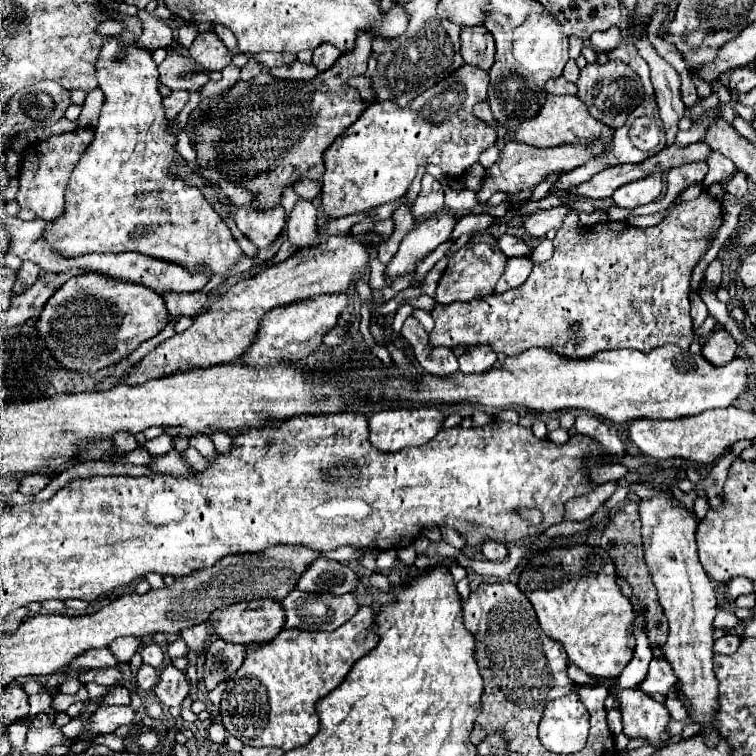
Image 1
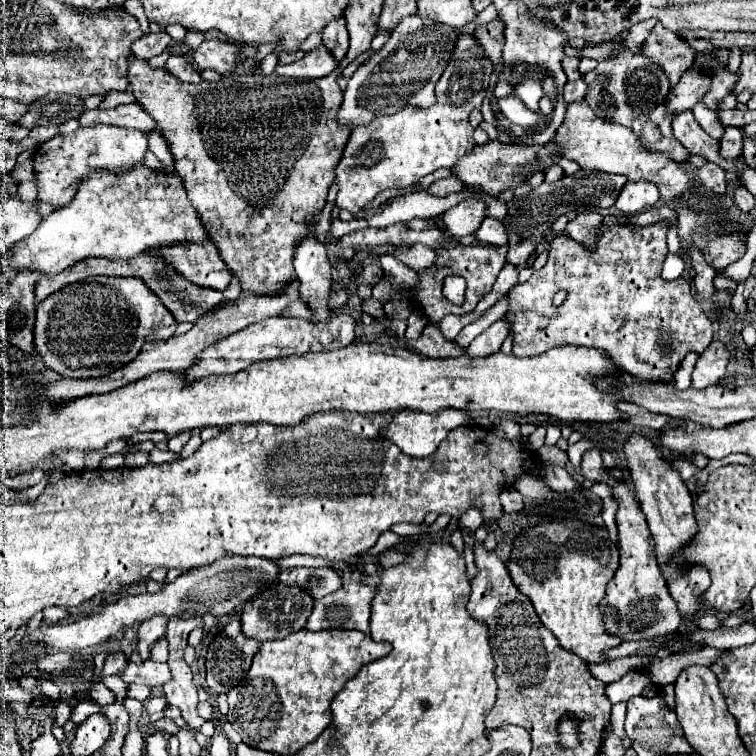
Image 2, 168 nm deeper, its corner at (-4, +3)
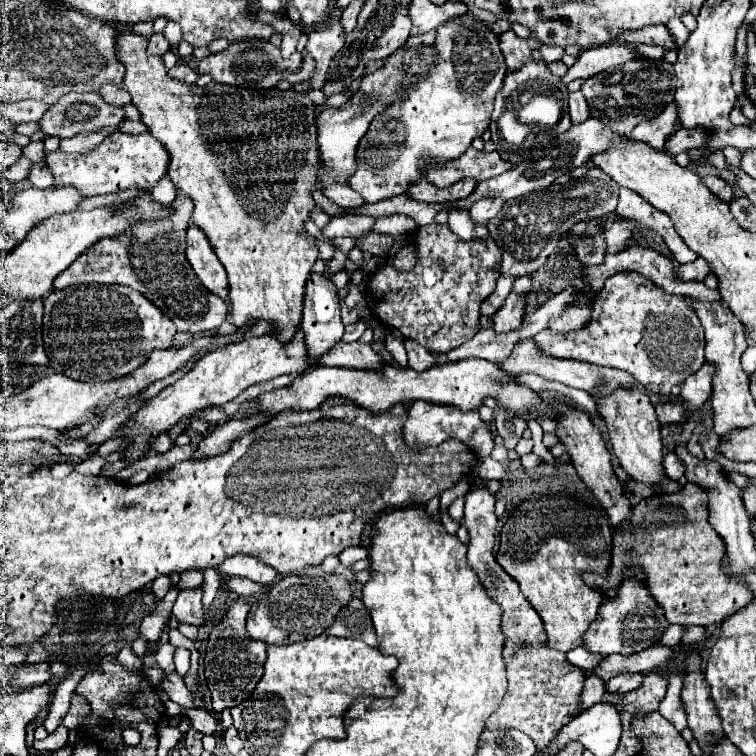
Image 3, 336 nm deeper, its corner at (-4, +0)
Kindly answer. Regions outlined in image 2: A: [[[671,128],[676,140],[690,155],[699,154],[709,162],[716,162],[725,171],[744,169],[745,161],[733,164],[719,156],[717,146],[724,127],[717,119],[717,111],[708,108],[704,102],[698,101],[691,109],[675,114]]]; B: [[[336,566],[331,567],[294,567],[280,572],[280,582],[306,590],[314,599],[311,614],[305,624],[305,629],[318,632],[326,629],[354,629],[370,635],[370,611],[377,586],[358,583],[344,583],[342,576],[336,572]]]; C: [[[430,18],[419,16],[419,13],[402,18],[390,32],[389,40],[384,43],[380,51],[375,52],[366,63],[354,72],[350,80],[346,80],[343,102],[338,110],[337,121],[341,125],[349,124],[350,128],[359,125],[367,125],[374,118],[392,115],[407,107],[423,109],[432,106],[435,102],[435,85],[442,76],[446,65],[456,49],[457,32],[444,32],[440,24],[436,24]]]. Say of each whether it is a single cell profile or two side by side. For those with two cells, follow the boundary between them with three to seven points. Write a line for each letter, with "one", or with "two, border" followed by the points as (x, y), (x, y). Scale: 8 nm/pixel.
A: two, border (691, 109), (690, 111), (695, 121), (711, 137), (718, 140)
B: two, border (343, 582), (339, 589), (314, 599)
C: one

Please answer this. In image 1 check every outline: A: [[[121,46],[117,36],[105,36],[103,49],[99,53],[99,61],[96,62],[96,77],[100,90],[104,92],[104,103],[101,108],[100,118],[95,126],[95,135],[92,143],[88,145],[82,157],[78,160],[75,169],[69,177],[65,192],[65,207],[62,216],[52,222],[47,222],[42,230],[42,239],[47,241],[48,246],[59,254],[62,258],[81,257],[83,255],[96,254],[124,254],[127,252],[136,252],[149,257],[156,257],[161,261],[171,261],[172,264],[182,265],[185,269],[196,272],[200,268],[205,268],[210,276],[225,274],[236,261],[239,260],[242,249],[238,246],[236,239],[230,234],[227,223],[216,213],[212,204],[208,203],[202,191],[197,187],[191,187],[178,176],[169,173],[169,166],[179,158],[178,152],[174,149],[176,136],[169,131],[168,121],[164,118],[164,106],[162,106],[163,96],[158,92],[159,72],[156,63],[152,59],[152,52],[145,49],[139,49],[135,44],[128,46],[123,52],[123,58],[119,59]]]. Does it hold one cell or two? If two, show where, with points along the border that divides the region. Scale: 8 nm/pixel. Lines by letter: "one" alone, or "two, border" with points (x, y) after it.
A: one

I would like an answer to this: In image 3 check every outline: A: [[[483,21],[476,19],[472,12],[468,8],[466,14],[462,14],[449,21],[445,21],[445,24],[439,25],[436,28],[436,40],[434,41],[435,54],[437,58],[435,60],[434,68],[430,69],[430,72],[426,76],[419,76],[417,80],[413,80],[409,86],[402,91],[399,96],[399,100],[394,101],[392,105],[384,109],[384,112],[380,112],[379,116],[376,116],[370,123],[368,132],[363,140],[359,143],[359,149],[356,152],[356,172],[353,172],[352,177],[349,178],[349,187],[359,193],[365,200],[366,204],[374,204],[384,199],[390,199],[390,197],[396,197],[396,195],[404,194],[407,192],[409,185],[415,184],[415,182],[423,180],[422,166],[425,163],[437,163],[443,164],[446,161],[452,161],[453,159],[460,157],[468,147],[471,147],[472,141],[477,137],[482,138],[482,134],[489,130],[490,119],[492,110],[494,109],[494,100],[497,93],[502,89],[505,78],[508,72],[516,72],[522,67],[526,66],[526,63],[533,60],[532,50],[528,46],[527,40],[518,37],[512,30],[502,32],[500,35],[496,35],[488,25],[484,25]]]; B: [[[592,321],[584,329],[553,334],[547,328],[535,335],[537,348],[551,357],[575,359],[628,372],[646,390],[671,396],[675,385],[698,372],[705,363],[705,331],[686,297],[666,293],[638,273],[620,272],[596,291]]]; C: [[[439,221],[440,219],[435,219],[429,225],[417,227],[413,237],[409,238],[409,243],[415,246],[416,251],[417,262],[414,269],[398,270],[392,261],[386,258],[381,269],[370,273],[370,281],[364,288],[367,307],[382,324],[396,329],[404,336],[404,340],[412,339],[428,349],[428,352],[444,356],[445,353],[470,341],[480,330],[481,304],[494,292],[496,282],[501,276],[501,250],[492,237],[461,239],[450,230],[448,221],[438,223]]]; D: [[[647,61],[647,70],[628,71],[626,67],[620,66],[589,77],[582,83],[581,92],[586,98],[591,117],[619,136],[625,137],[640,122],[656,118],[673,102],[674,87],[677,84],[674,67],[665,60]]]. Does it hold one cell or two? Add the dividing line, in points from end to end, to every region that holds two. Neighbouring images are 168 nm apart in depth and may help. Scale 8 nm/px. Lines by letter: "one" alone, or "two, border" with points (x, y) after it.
A: two, border (499, 35), (498, 44), (504, 63), (509, 71)
B: one
C: one
D: one

